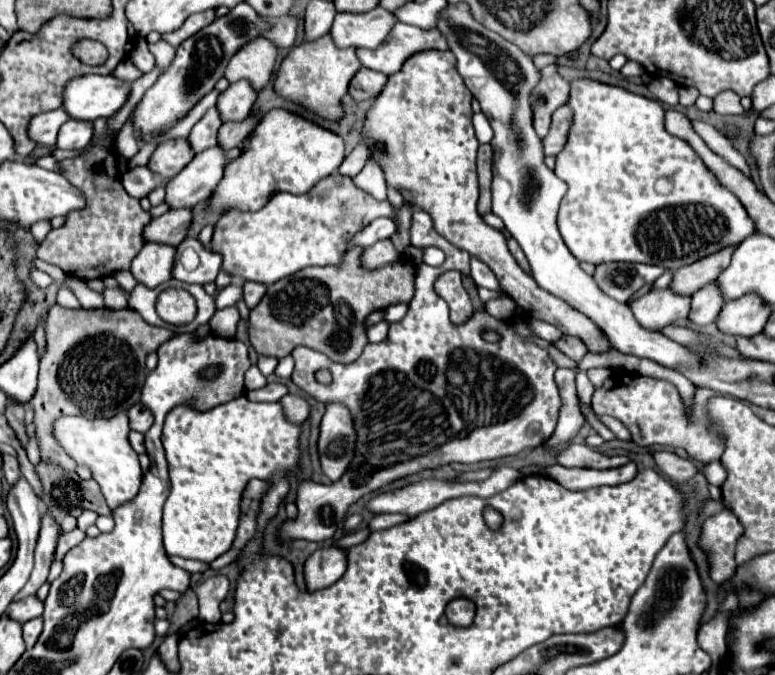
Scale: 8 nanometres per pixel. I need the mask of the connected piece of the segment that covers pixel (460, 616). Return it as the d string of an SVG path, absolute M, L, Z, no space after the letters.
M455 598L453 602L447 604L445 616L447 616L449 624L459 626L459 628L467 628L467 626L471 626L473 616L475 616L475 604L465 598Z

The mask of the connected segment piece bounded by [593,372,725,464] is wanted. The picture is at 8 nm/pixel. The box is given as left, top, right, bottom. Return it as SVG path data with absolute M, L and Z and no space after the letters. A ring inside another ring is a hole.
M627 372L627 374L617 374L617 378L607 378L607 382L593 394L593 410L595 414L609 414L621 420L631 430L633 442L637 442L639 446L661 444L661 446L683 448L693 460L707 464L719 460L725 450L725 440L713 432L713 420L707 414L707 402L713 396L715 396L713 390L697 388L693 414L687 416L683 412L683 402L679 398L679 392L671 382Z

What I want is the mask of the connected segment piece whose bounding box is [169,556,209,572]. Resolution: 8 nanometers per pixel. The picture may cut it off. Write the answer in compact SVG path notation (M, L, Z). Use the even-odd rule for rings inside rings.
M169 556L169 560L171 560L171 564L175 564L175 566L183 568L183 570L187 570L187 572L205 572L205 570L209 568L209 566L207 566L207 564L203 564L203 562L183 560L183 558L179 558L179 556Z

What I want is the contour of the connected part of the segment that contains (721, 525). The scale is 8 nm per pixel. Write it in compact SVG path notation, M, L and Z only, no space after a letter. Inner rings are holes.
M721 510L703 522L701 546L709 554L713 582L725 584L735 576L735 544L739 536L743 536L743 526L731 510Z

